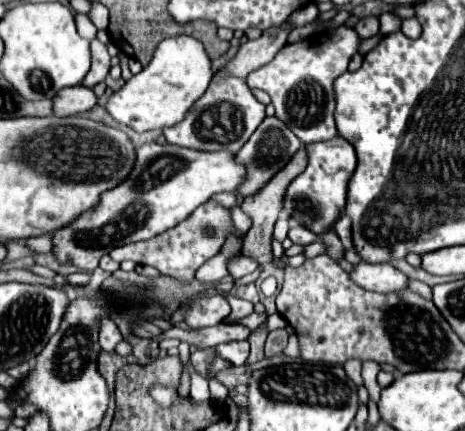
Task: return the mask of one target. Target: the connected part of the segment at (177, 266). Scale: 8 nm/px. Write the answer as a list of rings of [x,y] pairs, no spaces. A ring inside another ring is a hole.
[[[210,200],[204,206],[200,206],[198,210],[194,210],[192,216],[188,216],[178,226],[174,226],[174,228],[158,234],[156,238],[150,238],[150,240],[144,240],[144,242],[130,242],[130,244],[118,246],[118,248],[114,248],[110,252],[110,256],[116,262],[132,260],[132,262],[142,264],[142,266],[146,266],[146,264],[148,266],[154,266],[162,274],[172,276],[172,278],[176,278],[176,280],[180,280],[184,284],[190,284],[194,280],[196,270],[206,260],[210,260],[212,256],[216,256],[222,250],[222,246],[224,246],[224,242],[228,240],[230,234],[234,234],[240,240],[244,240],[244,234],[240,230],[236,230],[236,226],[232,222],[232,210],[230,208],[224,208],[218,202],[212,202]],[[206,230],[212,230],[212,232],[206,232]]]

